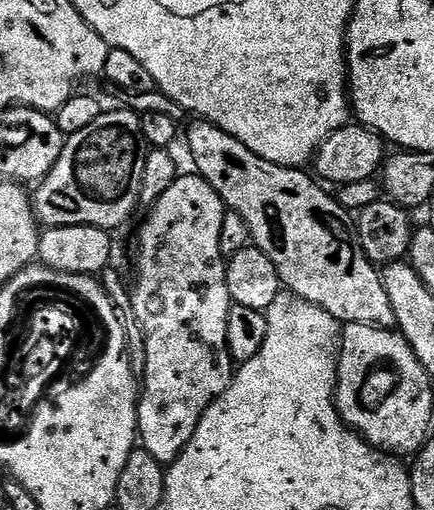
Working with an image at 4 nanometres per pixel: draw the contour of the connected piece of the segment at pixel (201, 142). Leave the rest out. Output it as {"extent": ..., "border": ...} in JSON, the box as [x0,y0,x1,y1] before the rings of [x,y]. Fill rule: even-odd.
{"extent":[187,119,396,329],"border":[[[199,119],[193,120],[193,125],[187,126],[188,129],[188,153],[192,156],[192,161],[196,164],[195,172],[206,179],[206,183],[210,183],[210,187],[214,187],[214,191],[218,191],[218,195],[224,201],[225,206],[231,212],[242,215],[242,219],[248,228],[248,236],[251,244],[263,251],[272,262],[276,264],[276,270],[280,276],[280,284],[287,292],[293,293],[295,297],[306,299],[311,305],[322,307],[322,311],[326,311],[330,315],[334,315],[334,319],[344,325],[375,325],[378,329],[396,329],[396,320],[394,319],[394,307],[390,307],[390,295],[386,295],[386,287],[381,270],[372,264],[365,253],[362,243],[360,242],[360,234],[358,232],[357,222],[354,220],[353,214],[349,210],[342,208],[339,200],[335,196],[332,197],[327,193],[329,190],[323,184],[317,183],[311,176],[310,178],[304,174],[303,168],[287,169],[281,165],[270,163],[266,159],[262,159],[258,155],[254,155],[254,151],[250,151],[250,147],[246,147],[246,143],[238,143],[238,139],[234,139],[234,135],[226,135],[226,131],[222,131],[218,126],[212,125],[209,121]]]}

